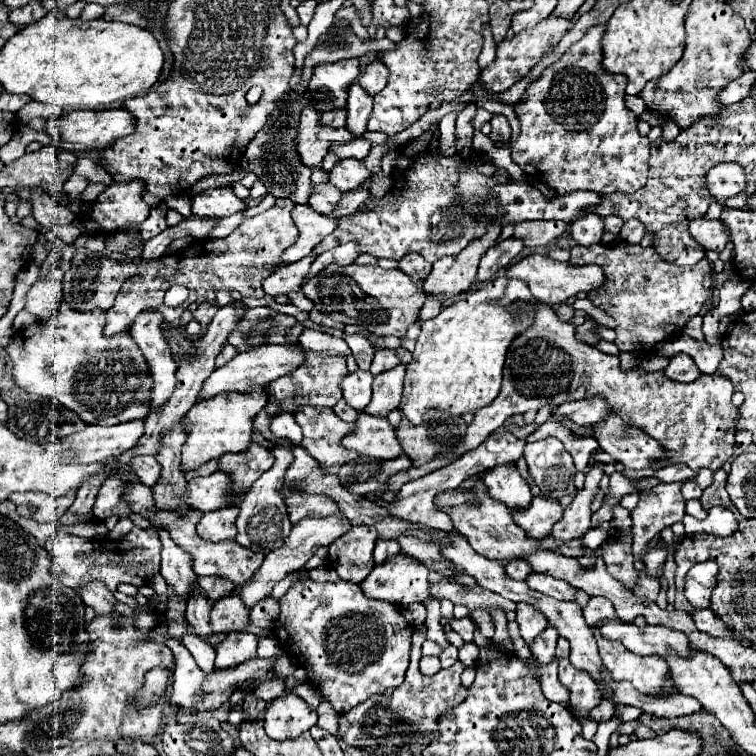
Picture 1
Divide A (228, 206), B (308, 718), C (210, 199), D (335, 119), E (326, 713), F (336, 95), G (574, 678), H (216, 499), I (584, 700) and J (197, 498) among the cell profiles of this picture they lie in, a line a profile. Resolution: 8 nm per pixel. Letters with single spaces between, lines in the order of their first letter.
A C
B
D
E
F
G I
H J

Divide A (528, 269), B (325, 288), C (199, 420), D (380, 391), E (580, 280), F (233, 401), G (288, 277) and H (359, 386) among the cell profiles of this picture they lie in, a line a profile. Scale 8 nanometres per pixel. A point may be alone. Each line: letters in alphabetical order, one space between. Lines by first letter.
A E
B
C F
D
G
H

